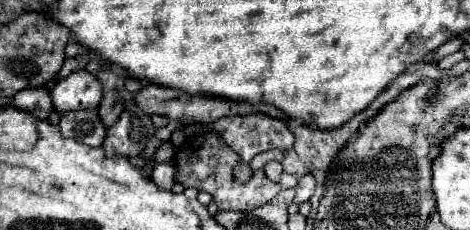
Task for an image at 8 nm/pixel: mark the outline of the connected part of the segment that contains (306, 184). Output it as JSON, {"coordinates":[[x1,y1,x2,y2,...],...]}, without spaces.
{"coordinates":[[311,174,303,176,295,188,295,204,307,202,313,196,313,190,315,190,315,178]]}

